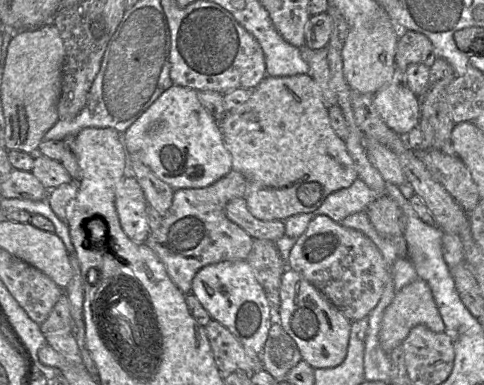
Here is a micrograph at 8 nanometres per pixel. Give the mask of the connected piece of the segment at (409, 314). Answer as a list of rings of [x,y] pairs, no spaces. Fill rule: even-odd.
[[[418,278],[395,293],[392,302],[383,313],[379,330],[379,342],[382,349],[389,354],[402,344],[411,329],[417,325],[425,325],[436,333],[445,332],[445,324],[433,298],[428,283]]]

